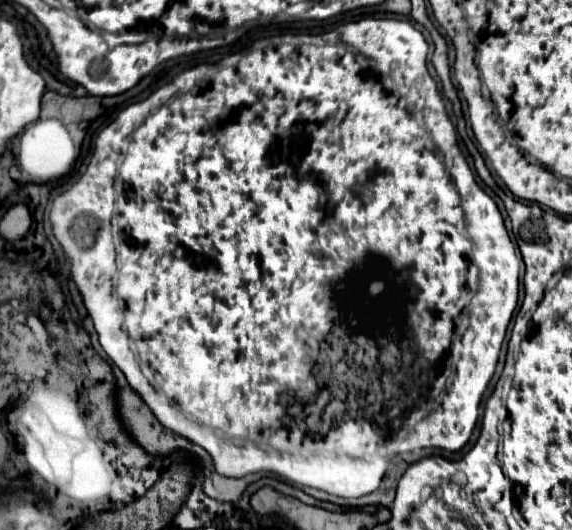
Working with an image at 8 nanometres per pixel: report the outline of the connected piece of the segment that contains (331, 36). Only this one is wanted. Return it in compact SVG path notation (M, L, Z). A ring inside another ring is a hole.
M371 16L360 19L360 21L340 24L334 29L319 35L286 34L255 41L251 45L251 51L243 50L233 53L214 65L201 64L190 68L180 73L170 83L156 90L145 100L131 104L118 111L114 119L101 129L95 138L90 165L88 165L86 173L78 179L78 183L72 185L72 189L64 191L54 203L52 203L53 199L50 199L45 208L44 231L53 249L57 250L54 253L59 264L58 274L63 276L61 287L64 287L64 278L69 280L70 275L72 275L72 279L74 279L74 283L76 283L76 287L78 287L78 291L82 295L84 307L88 309L88 313L92 317L92 320L89 316L84 318L83 327L90 334L91 345L94 350L105 361L112 364L113 372L114 369L118 369L118 371L122 371L122 375L124 373L128 385L142 397L142 401L150 407L150 411L156 415L156 419L160 421L162 427L166 427L170 431L174 431L174 433L198 443L200 447L204 447L212 457L216 473L220 473L224 477L234 477L236 479L236 477L246 477L250 473L272 472L287 478L285 480L293 484L316 487L316 489L310 488L305 492L318 500L334 503L336 499L344 499L340 497L346 497L346 495L362 497L364 493L368 493L372 489L376 491L386 472L388 457L406 451L406 441L404 441L406 437L410 441L410 449L434 447L434 449L442 449L446 453L456 453L468 443L468 439L470 439L470 435L472 435L472 431L476 427L482 395L484 395L484 391L488 387L488 381L494 375L498 355L500 355L500 347L502 347L502 341L504 341L504 333L506 333L506 327L508 327L510 317L512 317L512 313L514 313L518 303L521 260L516 253L517 246L510 239L504 221L502 221L498 205L494 203L494 199L490 195L486 195L484 189L478 187L478 183L474 181L474 175L472 175L464 155L460 153L456 129L448 119L448 115L446 115L444 101L438 95L438 85L430 77L430 73L426 69L426 55L428 55L428 43L424 41L424 35L410 20L377 19ZM476 267L480 267L480 291L476 291ZM284 451L293 453L289 460L284 458Z

